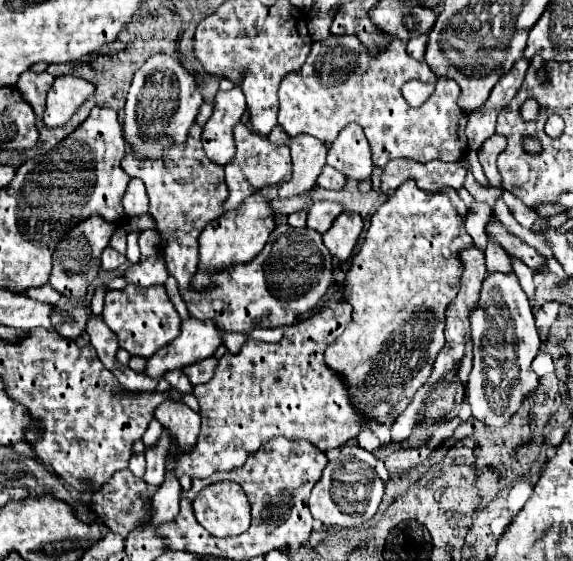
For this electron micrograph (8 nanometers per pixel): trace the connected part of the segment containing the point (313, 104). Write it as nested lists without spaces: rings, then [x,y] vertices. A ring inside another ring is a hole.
[[[330,35],[324,43],[312,45],[308,59],[298,73],[284,77],[278,97],[278,125],[286,135],[296,137],[306,133],[330,143],[338,137],[340,129],[350,121],[356,121],[370,141],[372,159],[378,167],[384,167],[388,159],[402,157],[418,163],[428,163],[432,159],[458,161],[468,147],[464,135],[466,113],[456,105],[460,87],[456,81],[438,79],[428,65],[412,59],[398,39],[394,39],[386,51],[370,57],[358,37]],[[410,79],[434,83],[436,87],[430,99],[418,109],[412,109],[400,91]]]

